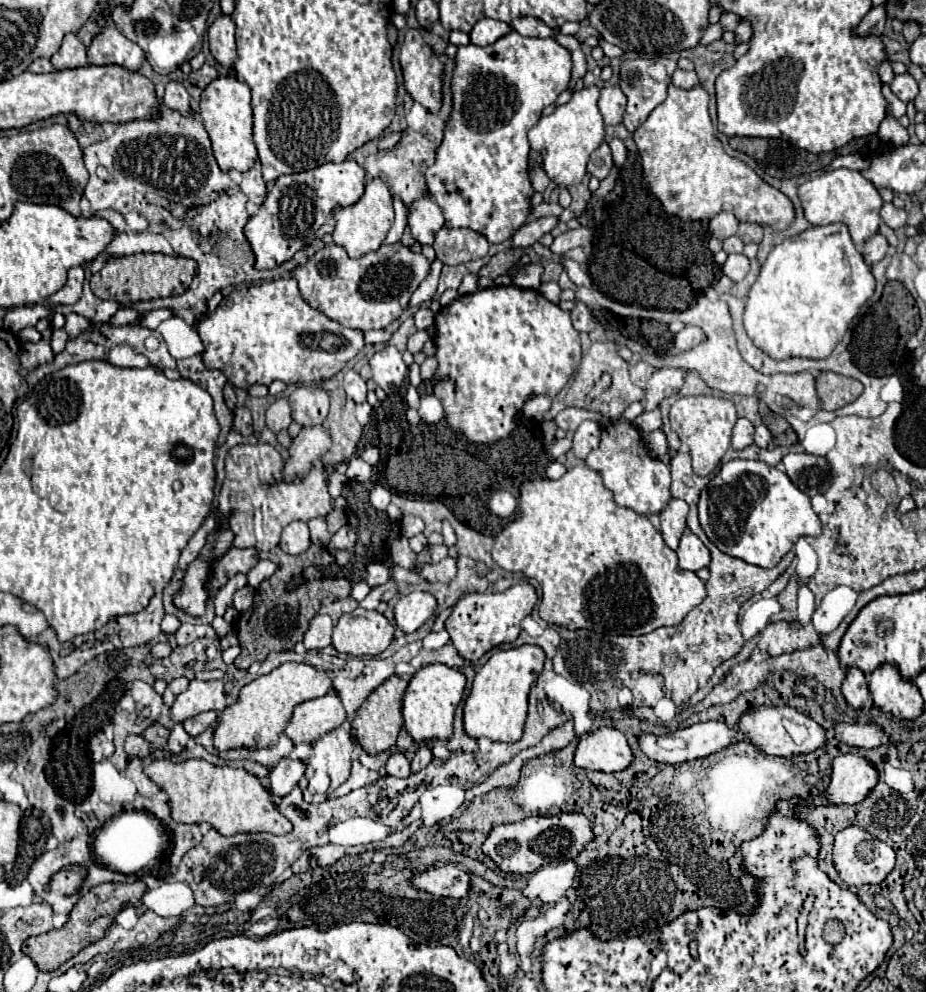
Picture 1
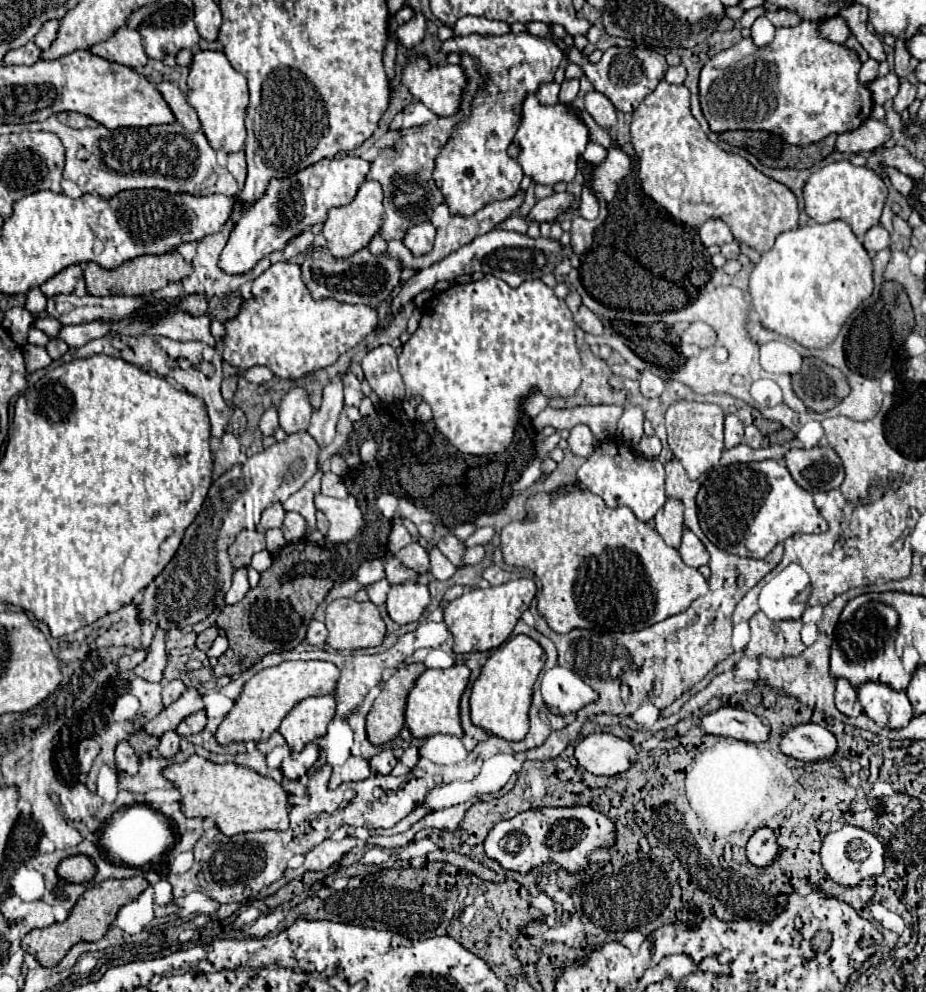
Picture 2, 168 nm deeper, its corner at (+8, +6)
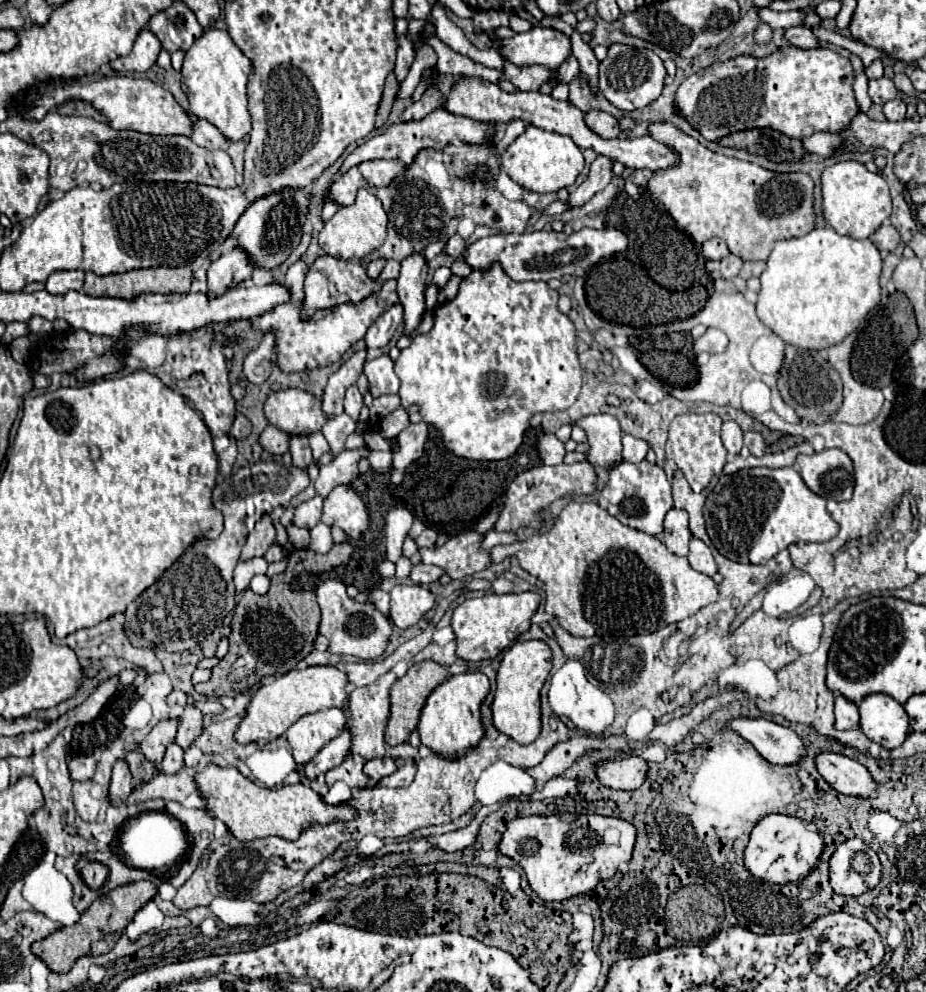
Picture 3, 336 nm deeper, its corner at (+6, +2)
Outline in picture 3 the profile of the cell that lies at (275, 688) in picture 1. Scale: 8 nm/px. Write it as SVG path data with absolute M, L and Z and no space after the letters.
M307 666L303 670L291 670L273 682L257 688L253 700L247 706L247 714L235 734L239 744L269 742L287 732L287 728L305 714L313 714L327 708L343 708L347 702L347 674L335 666Z

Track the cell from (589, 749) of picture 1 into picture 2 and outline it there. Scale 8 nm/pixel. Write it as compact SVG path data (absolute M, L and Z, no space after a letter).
M595 732L575 746L579 766L597 776L615 776L637 762L635 748L611 732Z

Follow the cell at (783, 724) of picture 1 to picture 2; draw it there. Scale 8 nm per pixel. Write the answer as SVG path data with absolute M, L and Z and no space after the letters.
M795 724L783 732L779 740L779 750L781 754L797 760L817 762L831 758L837 752L837 740L821 724Z

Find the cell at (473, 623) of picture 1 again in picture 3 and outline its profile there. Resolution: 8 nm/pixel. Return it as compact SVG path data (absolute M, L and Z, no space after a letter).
M521 592L521 594L485 594L481 598L465 600L461 606L455 608L451 628L455 632L457 642L457 656L469 662L479 660L493 660L505 648L509 648L517 636L525 634L531 626L531 616L539 608L539 594L535 592Z

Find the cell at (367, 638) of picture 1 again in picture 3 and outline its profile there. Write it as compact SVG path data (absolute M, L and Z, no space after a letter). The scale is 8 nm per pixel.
M325 580L317 588L317 604L321 606L321 624L319 632L329 640L331 654L347 654L363 660L379 658L389 642L391 624L387 616L383 616L373 604L357 604L345 592L345 584L341 580Z

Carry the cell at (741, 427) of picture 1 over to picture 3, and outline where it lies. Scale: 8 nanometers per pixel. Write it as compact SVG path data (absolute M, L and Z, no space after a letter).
M723 422L723 428L721 428L721 440L723 440L723 446L727 448L729 454L739 454L741 448L743 448L743 432L739 428L737 422Z

